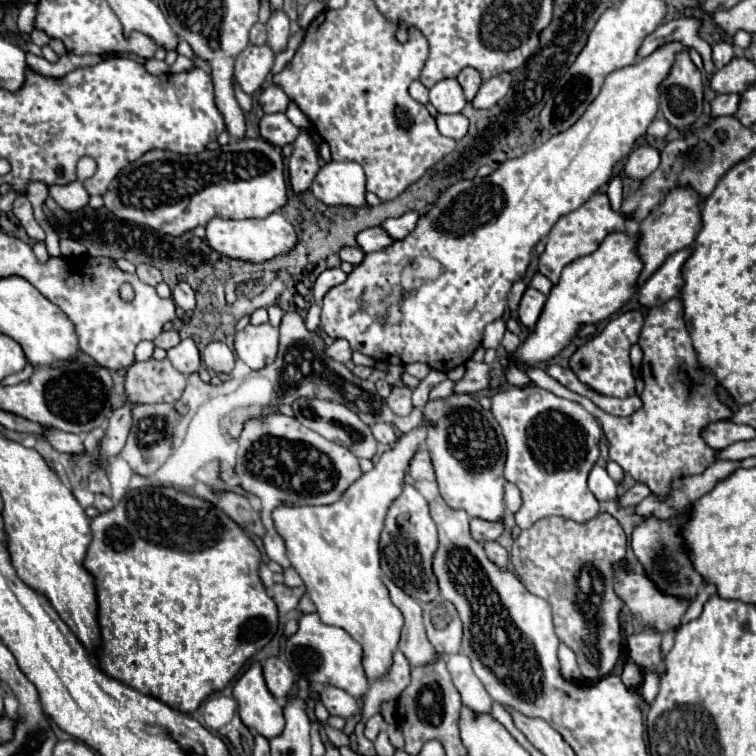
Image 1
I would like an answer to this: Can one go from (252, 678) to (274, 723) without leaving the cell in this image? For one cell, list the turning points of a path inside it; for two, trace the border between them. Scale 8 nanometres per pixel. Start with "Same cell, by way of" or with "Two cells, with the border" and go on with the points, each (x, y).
Same cell, by way of (263, 692), (272, 723)

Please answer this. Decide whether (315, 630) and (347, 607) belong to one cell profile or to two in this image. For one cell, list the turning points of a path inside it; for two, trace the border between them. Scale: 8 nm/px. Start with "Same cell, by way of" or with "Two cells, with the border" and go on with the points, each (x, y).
Two cells, with the border (316, 611), (324, 624), (343, 628), (356, 642), (360, 643), (363, 650), (362, 666), (369, 681)

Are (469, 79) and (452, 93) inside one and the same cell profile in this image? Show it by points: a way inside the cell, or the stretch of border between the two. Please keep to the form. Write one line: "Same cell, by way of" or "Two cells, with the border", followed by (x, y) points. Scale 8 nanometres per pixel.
Two cells, with the border (457, 77), (458, 82), (460, 83), (462, 90), (464, 91), (467, 103)

